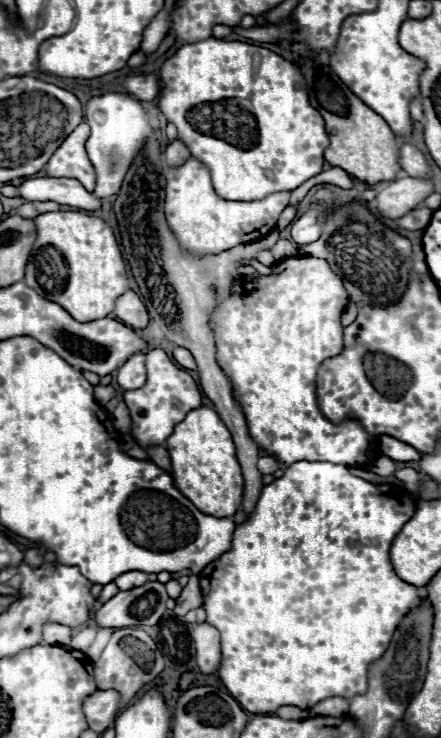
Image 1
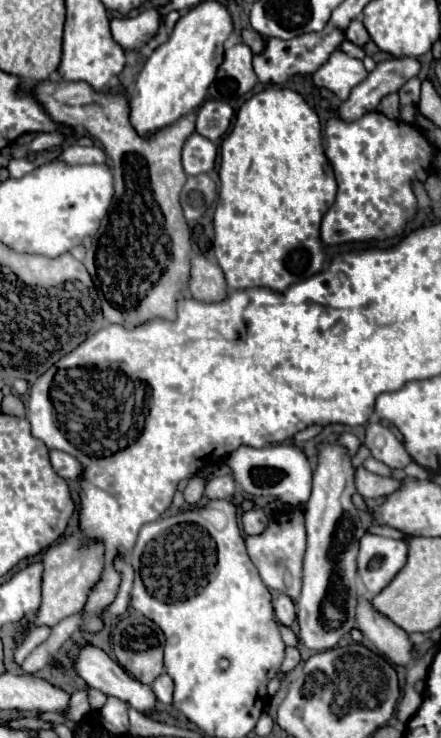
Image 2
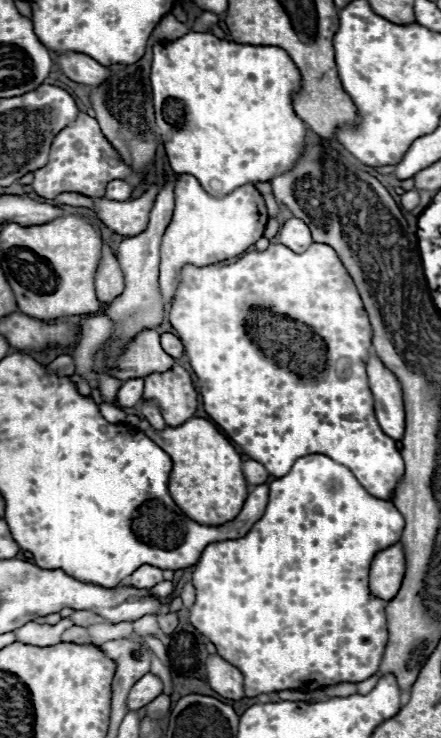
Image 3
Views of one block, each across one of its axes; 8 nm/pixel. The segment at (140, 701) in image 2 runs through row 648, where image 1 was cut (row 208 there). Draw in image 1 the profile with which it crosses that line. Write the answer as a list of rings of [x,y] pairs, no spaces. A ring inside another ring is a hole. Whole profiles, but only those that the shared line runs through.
[[[32,178],[18,186],[18,192],[28,202],[52,200],[66,206],[76,206],[82,210],[100,210],[100,198],[84,190],[74,178]]]

